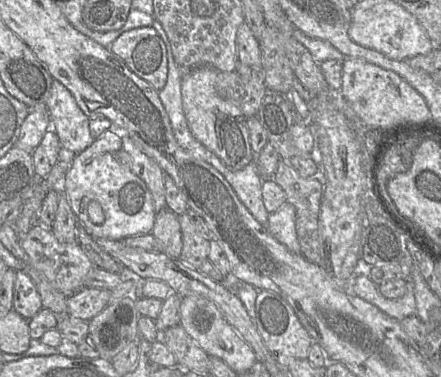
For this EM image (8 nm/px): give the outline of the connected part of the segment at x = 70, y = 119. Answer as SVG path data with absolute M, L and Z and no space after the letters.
M54 80L46 107L51 129L57 134L61 148L75 155L88 148L94 141L90 134L90 118L77 105L72 93Z

